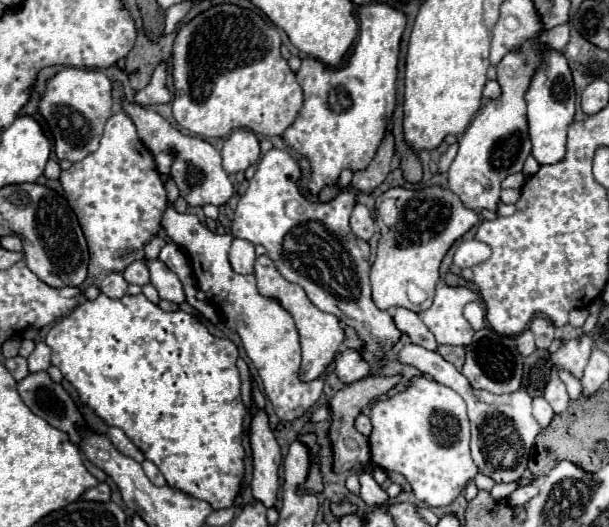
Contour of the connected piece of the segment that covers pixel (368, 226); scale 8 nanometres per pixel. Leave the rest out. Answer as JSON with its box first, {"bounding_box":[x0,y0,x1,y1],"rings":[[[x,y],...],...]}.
{"bounding_box":[350,204,374,240],"rings":[[[356,204],[350,216],[350,228],[352,232],[362,238],[362,240],[370,240],[374,234],[374,220],[368,212],[368,208],[364,204]]]}

